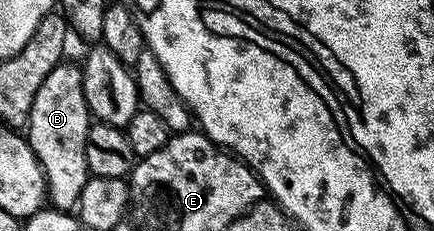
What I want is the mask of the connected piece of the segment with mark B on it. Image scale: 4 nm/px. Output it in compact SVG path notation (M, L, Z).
M59 64L44 76L44 84L34 97L24 137L29 142L46 177L48 202L53 209L73 211L80 200L80 192L91 177L84 144L92 125L92 115L84 100L82 72L77 65Z

